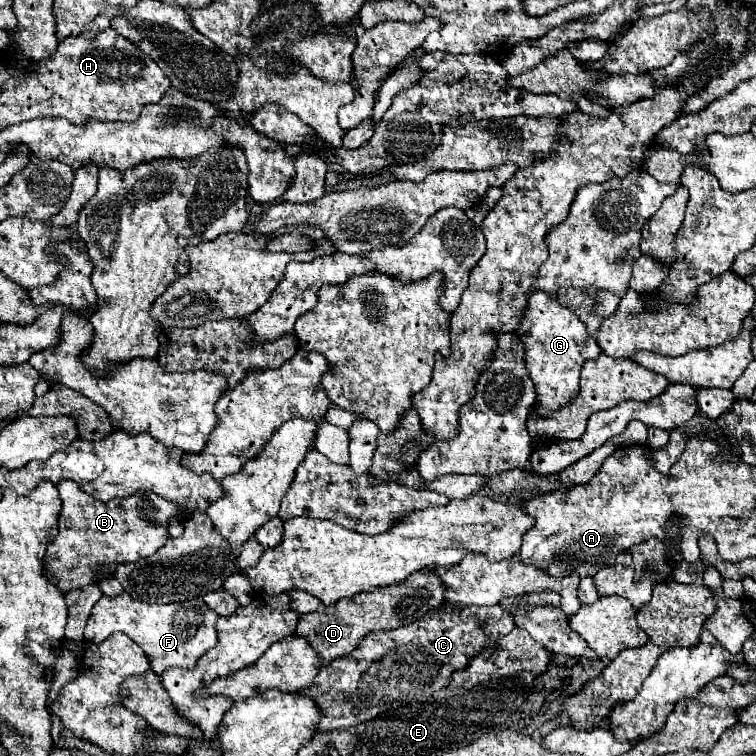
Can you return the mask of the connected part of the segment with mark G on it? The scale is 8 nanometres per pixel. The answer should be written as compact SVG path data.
M540 290L528 298L528 308L518 328L518 336L526 348L526 368L536 386L534 412L550 416L576 398L582 364L588 358L596 358L596 354L602 350L596 346L596 340L586 332L586 326L580 322L580 318L576 318L576 314L562 308L554 296Z

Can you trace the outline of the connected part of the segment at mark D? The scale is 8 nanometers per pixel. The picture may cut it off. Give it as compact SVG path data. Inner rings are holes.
M428 566L424 570L418 570L416 574L410 574L404 582L396 582L396 586L382 586L370 590L368 594L354 594L352 598L338 600L328 608L324 606L312 614L302 614L296 634L306 636L308 642L322 656L322 664L328 664L334 658L352 652L368 632L392 630L412 624L428 610L438 608L442 602L444 584L440 582L440 576L434 572L434 566Z

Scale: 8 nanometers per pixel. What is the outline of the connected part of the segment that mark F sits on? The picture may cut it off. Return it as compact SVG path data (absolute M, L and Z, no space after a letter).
M122 592L116 598L102 596L100 602L92 608L92 614L86 622L86 642L100 644L106 640L112 632L120 630L128 634L150 658L152 670L160 674L168 666L182 666L182 668L192 668L206 650L216 646L218 642L218 632L216 632L216 622L218 614L206 606L202 598L192 598L188 602L178 602L178 604L148 604L130 598L130 594Z

